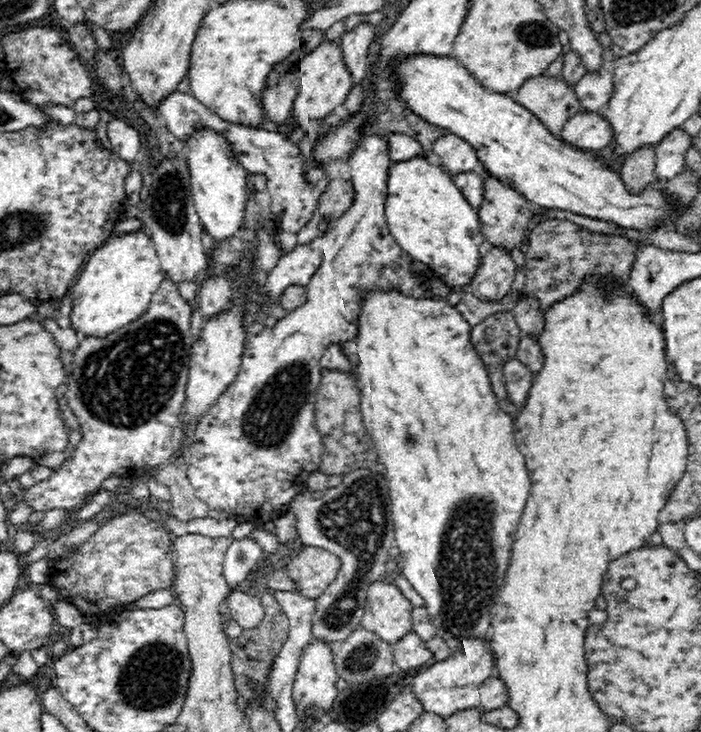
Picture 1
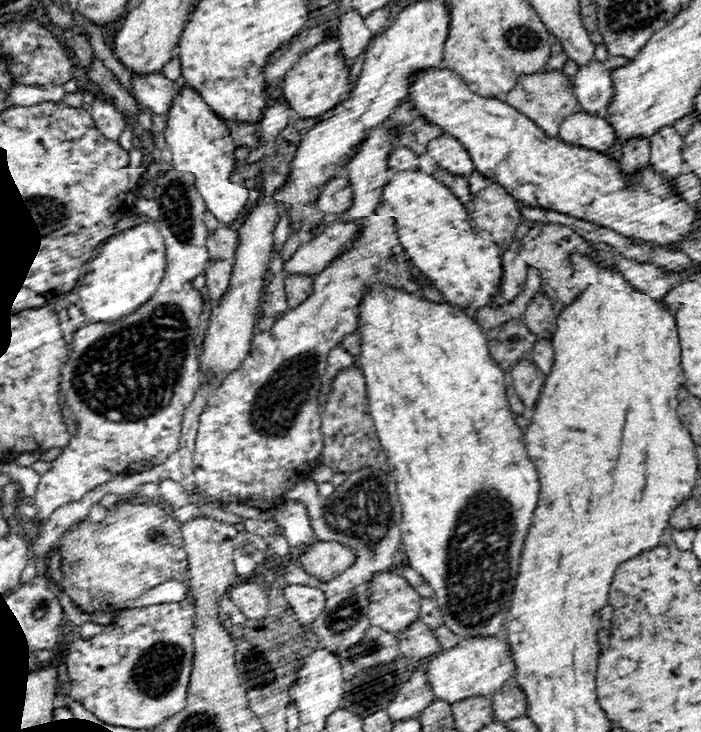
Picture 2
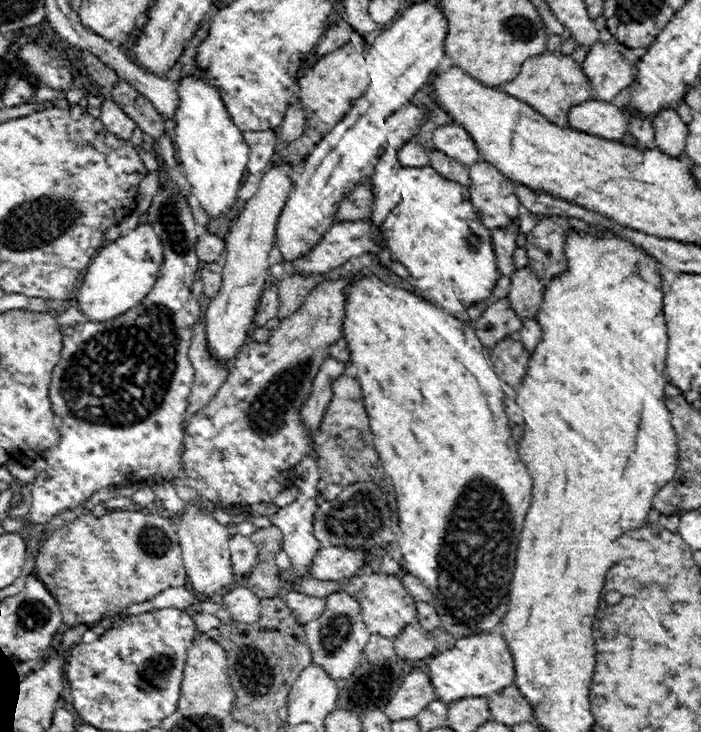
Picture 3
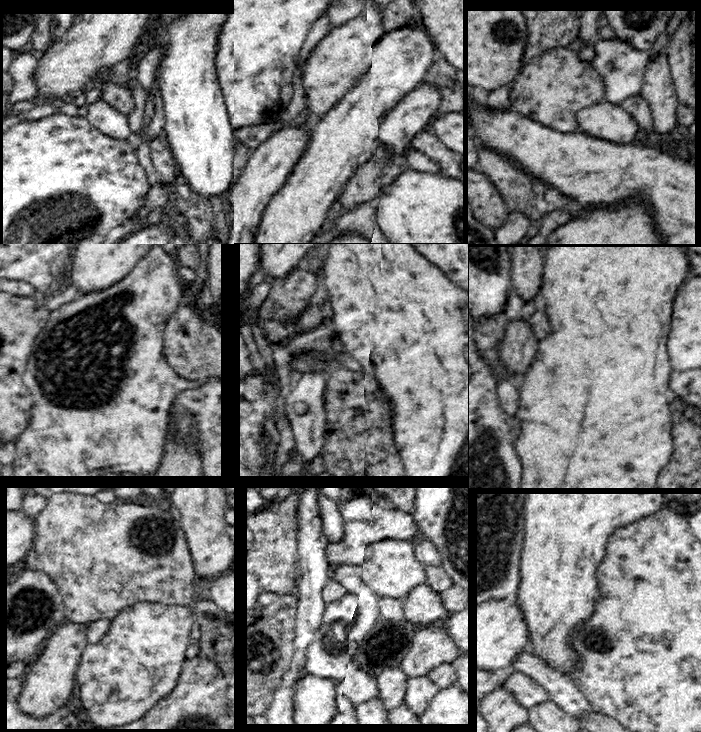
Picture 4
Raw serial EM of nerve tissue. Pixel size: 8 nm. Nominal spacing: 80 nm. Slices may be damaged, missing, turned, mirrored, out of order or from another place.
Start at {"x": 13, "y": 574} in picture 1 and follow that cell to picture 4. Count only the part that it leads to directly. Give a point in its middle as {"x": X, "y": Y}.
{"x": 11, "y": 538}

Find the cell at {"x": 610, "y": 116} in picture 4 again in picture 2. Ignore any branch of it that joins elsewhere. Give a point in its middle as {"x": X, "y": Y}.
{"x": 584, "y": 129}

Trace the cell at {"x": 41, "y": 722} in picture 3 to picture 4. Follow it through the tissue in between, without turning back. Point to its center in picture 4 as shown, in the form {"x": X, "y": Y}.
{"x": 49, "y": 682}

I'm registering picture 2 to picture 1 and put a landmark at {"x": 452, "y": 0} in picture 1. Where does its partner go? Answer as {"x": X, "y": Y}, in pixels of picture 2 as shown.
{"x": 444, "y": 5}

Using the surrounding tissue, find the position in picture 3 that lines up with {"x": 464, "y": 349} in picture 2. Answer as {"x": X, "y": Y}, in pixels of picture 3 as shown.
{"x": 459, "y": 356}

